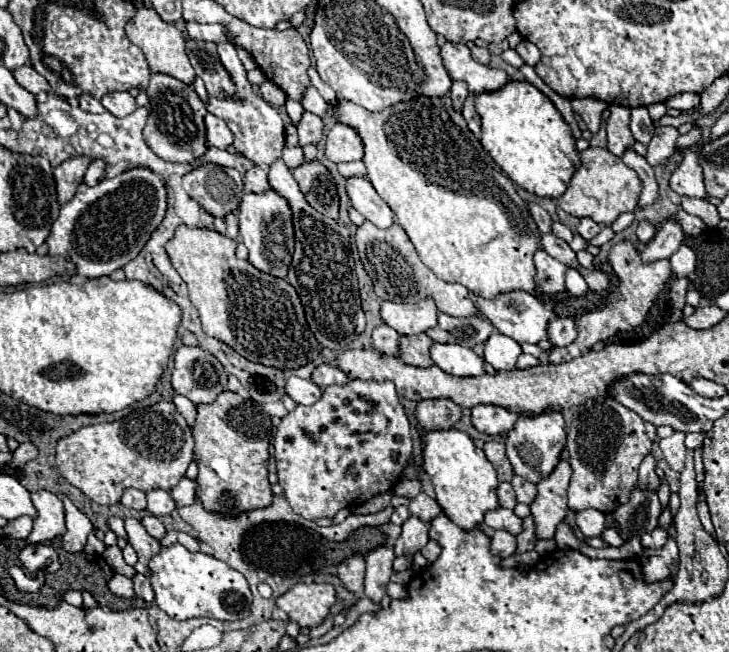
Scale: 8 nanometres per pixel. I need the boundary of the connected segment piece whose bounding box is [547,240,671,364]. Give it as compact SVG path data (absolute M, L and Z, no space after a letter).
M623 240L623 242L617 242L611 250L609 250L609 260L607 260L613 268L613 272L617 274L619 278L619 284L609 292L607 296L607 304L603 308L593 308L581 316L575 318L575 324L577 324L577 338L565 346L565 348L557 348L553 350L547 358L551 364L559 364L559 362L567 362L567 360L573 360L577 356L581 356L583 352L587 352L589 348L597 346L599 342L605 342L609 340L611 336L615 336L617 332L629 332L633 328L637 328L653 300L657 298L657 294L665 288L669 276L671 276L671 264L669 260L655 260L655 262L643 262L641 258L641 252L633 246L631 240Z

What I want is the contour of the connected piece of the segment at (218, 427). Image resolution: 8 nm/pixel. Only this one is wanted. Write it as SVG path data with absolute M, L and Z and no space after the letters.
M225 390L213 404L197 404L193 438L195 460L199 462L197 498L209 512L237 516L237 512L271 504L273 492L267 480L271 418L263 414L261 404Z

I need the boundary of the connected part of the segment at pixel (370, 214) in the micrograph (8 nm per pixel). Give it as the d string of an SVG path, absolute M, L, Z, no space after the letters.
M351 176L345 180L347 194L357 212L365 216L365 220L373 222L379 228L389 228L393 224L393 212L385 204L385 200L375 192L371 182L365 176Z

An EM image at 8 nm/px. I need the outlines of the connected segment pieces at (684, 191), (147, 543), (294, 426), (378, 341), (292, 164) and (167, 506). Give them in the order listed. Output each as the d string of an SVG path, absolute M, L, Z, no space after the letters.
M687 148L683 150L683 162L679 168L671 174L671 190L677 192L679 196L695 196L703 198L705 196L705 186L703 186L703 174L697 164L697 152Z
M127 516L125 518L125 530L127 530L127 536L129 536L129 544L137 550L137 564L133 566L137 572L141 574L147 574L147 568L145 568L145 560L149 560L149 556L155 556L159 550L161 550L161 544L157 538L153 538L145 526L141 524L141 520L133 518L133 516Z
M349 380L343 386L323 388L321 398L311 406L297 406L289 412L275 434L275 460L279 486L293 512L307 518L333 518L341 508L355 508L369 498L393 490L413 454L409 418L391 380Z
M387 324L377 326L373 330L373 348L383 354L397 356L399 354L399 334Z
M285 146L281 158L285 160L285 164L287 164L289 168L297 168L297 166L301 166L301 164L305 162L303 148L301 148L301 146L293 146L293 148L291 148L291 146Z
M155 488L151 492L147 492L147 510L155 516L165 516L169 512L173 512L177 508L177 504L171 498L169 490L163 488Z

